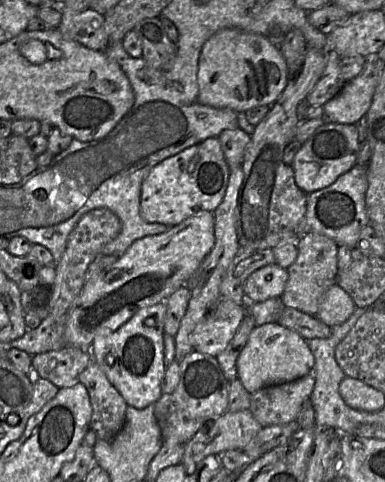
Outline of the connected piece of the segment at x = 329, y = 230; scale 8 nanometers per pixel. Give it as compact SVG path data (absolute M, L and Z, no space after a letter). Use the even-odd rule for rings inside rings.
M356 163L333 184L307 195L307 210L299 225L299 235L318 233L333 239L338 246L356 248L362 228L369 225L365 197L368 166Z

